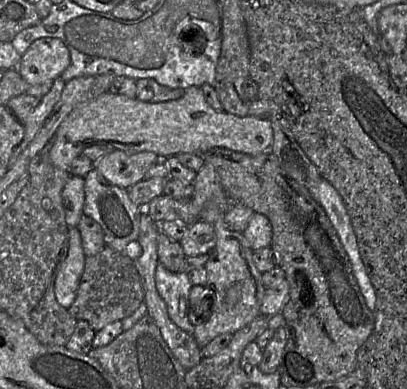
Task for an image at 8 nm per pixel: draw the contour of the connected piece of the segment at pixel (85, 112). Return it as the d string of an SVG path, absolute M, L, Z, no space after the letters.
M191 86L185 89L183 97L159 103L104 93L80 105L64 119L53 137L49 156L53 166L68 171L82 151L94 145L109 146L126 154L150 151L168 158L181 153L204 153L212 148L256 156L269 152L272 143L273 128L269 120L216 111L207 103L201 87Z

